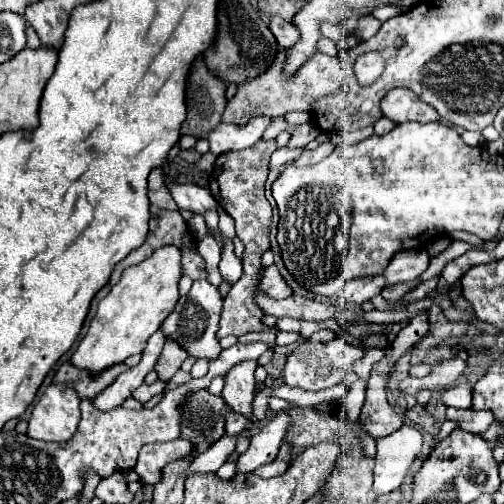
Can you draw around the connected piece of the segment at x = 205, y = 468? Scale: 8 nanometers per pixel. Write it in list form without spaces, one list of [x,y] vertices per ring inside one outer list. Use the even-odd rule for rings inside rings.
[[[222,436],[216,444],[212,444],[206,452],[198,454],[192,458],[192,462],[186,468],[186,476],[190,474],[208,474],[208,472],[216,472],[224,460],[228,458],[230,452],[236,450],[236,438],[230,436]]]

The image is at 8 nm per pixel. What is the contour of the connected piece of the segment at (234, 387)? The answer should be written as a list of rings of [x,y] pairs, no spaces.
[[[256,360],[234,364],[230,368],[230,372],[224,374],[224,382],[226,384],[224,384],[224,390],[222,390],[224,402],[232,410],[244,414],[250,422],[256,420],[256,418],[250,416],[250,410],[252,410],[250,404],[252,404],[252,398],[254,398],[252,392],[254,392],[254,384],[256,384],[256,380],[254,380],[256,366],[258,366]]]

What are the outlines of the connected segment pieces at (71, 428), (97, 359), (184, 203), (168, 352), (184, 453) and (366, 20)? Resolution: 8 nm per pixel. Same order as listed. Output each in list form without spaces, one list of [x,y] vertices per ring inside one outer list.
[[[50,384],[44,396],[32,408],[28,420],[28,436],[44,442],[70,440],[80,422],[80,400],[70,392],[70,386]]]
[[[164,246],[154,250],[154,254],[138,266],[126,268],[120,282],[100,300],[96,316],[72,354],[70,364],[88,370],[90,374],[100,374],[110,366],[124,362],[132,354],[142,354],[146,340],[162,326],[178,302],[178,280],[182,276],[180,260],[182,256],[178,248]]]
[[[166,182],[166,188],[170,190],[174,202],[180,210],[188,208],[196,214],[204,214],[208,208],[216,208],[218,202],[210,194],[208,188],[200,188],[194,184],[180,184],[180,182]]]
[[[166,340],[164,350],[156,362],[156,372],[158,378],[164,382],[170,382],[172,376],[178,372],[180,364],[186,360],[186,352],[182,352],[182,348],[178,348],[178,344],[172,344],[172,340]]]
[[[174,440],[164,444],[146,444],[140,450],[138,464],[134,466],[134,472],[140,476],[144,484],[158,484],[162,480],[162,470],[166,464],[188,458],[194,452],[194,444],[188,440]]]
[[[372,15],[362,17],[355,30],[355,35],[363,40],[368,40],[375,36],[379,31],[382,22]]]

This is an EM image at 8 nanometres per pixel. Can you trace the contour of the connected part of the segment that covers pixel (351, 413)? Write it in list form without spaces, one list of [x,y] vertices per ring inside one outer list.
[[[358,378],[358,380],[350,386],[350,392],[348,392],[346,400],[344,400],[344,404],[346,404],[346,420],[348,420],[350,424],[358,422],[358,414],[360,414],[360,408],[362,408],[362,404],[364,404],[366,385],[366,380]]]

